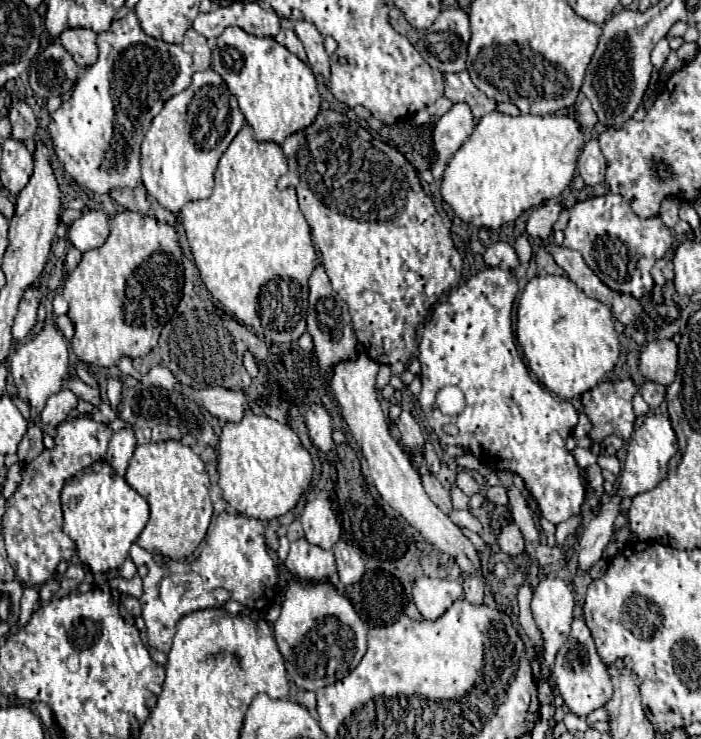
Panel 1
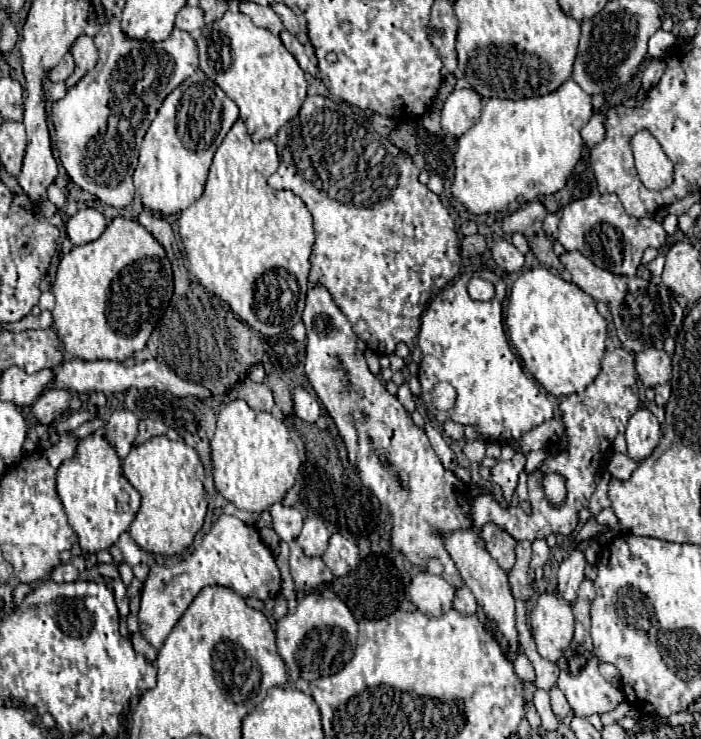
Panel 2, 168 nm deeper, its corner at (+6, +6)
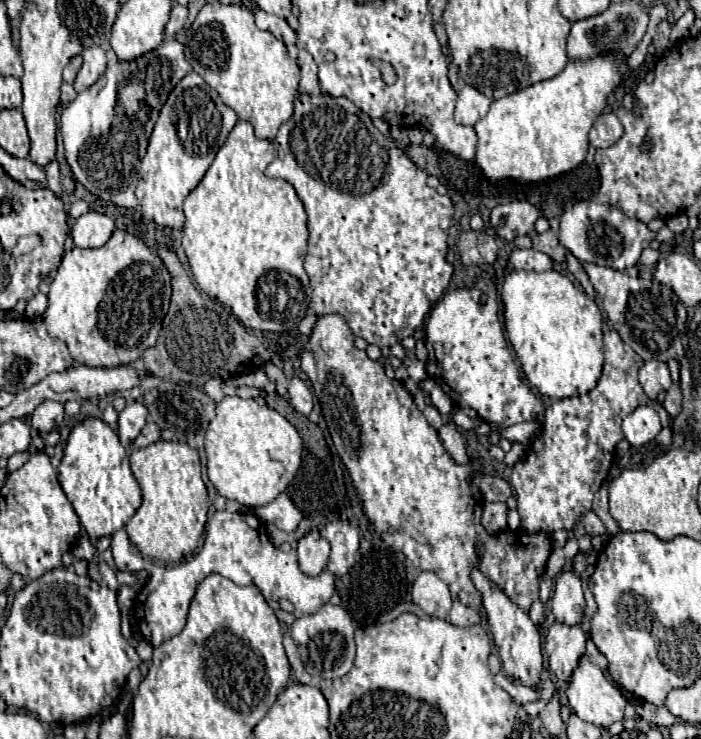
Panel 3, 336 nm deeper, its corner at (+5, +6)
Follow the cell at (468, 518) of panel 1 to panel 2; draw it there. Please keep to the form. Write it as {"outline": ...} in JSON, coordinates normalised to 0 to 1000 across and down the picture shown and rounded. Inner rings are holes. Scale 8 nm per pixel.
{"outline":[[[695,709],[686,714],[686,731],[692,733],[692,744],[709,758],[718,771],[729,771],[735,763],[735,731],[709,714],[706,709]]]}

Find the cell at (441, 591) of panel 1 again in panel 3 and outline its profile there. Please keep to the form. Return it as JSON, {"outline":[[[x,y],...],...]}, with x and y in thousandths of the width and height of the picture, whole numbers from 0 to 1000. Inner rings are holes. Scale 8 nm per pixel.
{"outline":[[[599,774],[588,793],[588,812],[611,834],[636,839],[645,823],[645,809],[639,793],[619,774]]]}

